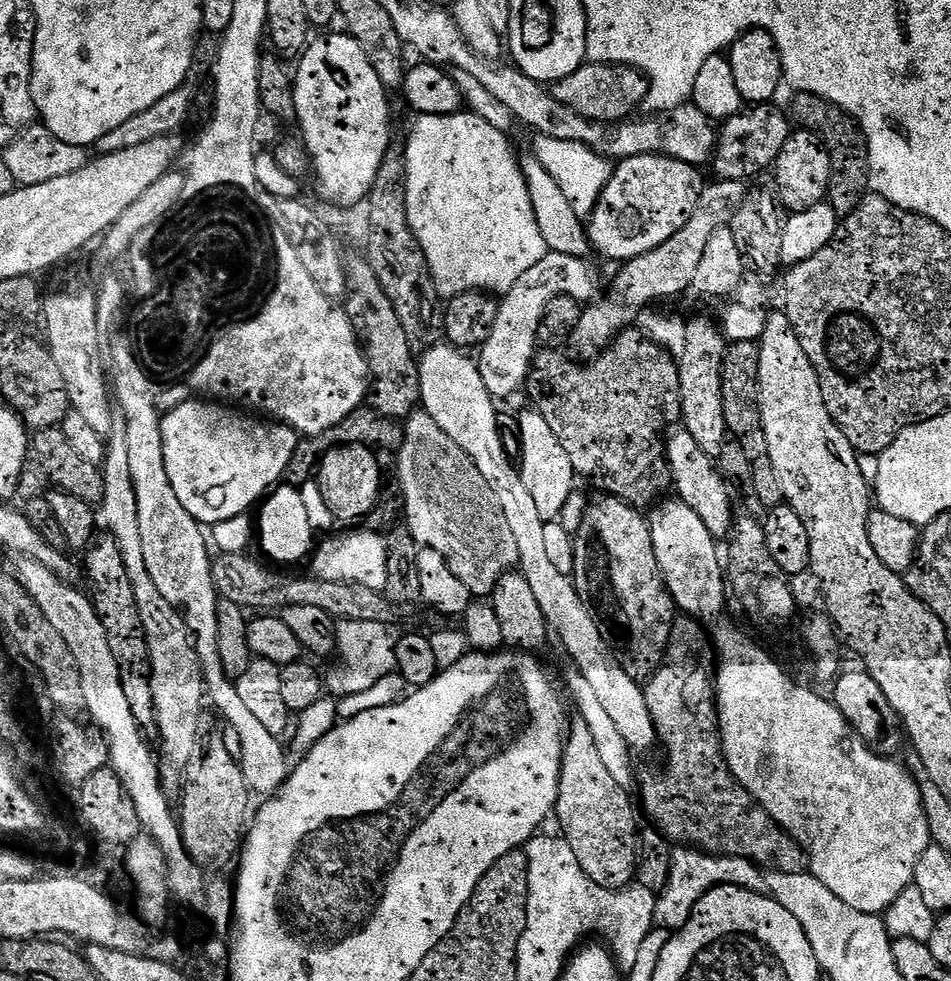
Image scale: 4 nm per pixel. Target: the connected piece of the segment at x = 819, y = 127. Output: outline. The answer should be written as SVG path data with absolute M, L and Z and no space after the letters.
M796 92L793 97L792 108L790 107L791 119L803 131L813 132L824 143L824 149L830 154L832 177L828 187L827 203L832 205L837 217L848 216L860 205L862 198L870 192L868 140L864 137L864 131L860 129L860 123L849 112L834 106L834 102L818 94Z

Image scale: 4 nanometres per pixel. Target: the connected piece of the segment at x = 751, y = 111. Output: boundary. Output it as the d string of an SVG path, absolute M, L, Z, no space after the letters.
M772 102L757 104L723 121L716 141L716 155L710 165L719 179L751 182L759 172L767 168L769 171L775 165L778 154L782 154L782 146L786 146L788 137L794 131L789 113L776 106Z

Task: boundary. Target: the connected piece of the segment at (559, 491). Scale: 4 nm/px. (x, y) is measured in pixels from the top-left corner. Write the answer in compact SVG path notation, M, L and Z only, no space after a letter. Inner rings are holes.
M535 410L527 411L519 413L518 416L522 442L518 461L520 477L522 482L526 482L526 491L530 493L538 514L542 514L546 522L556 522L560 519L562 506L566 506L569 497L574 494L575 488L572 487L578 483L578 477L574 466L570 466L566 450L562 450L562 445L558 442L554 430L550 430L546 418L542 418L542 414Z

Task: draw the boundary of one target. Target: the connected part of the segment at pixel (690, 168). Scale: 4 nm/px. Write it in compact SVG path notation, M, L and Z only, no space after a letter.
M632 156L628 160L621 160L615 165L612 177L600 201L591 216L587 217L588 242L608 260L623 262L633 260L650 250L654 246L662 246L666 238L674 238L686 222L690 222L690 214L694 214L694 206L698 206L698 198L706 186L706 180L700 177L701 169L695 164L687 164L669 156Z

